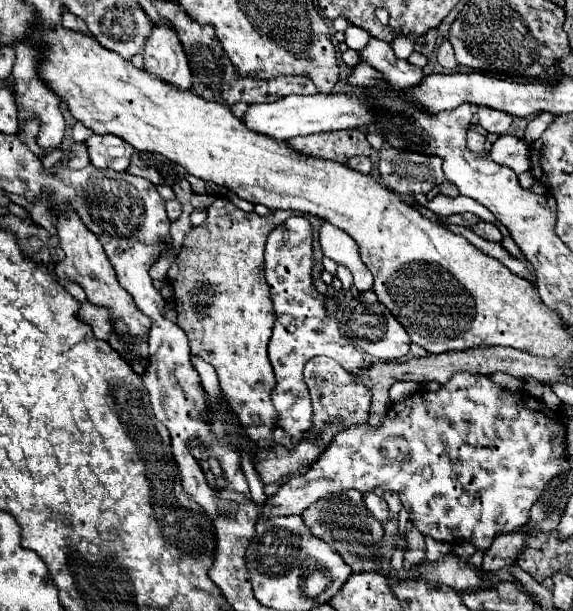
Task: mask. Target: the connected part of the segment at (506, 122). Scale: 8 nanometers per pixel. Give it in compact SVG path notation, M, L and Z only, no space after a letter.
M478 106L478 124L486 128L486 132L494 134L506 134L512 126L512 116L500 110L490 110L488 106Z

